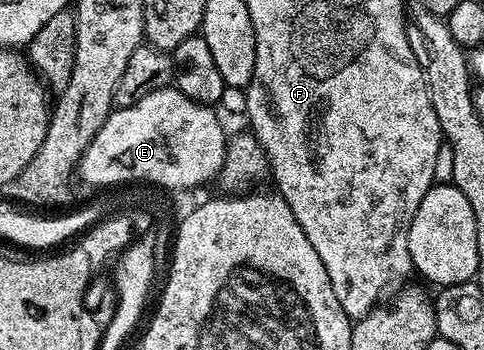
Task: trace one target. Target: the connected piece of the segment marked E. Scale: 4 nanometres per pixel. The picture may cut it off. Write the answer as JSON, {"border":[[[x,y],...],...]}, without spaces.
{"border":[[[177,87],[157,89],[132,107],[114,109],[84,151],[80,177],[90,185],[104,185],[100,187],[149,183],[166,191],[213,182],[222,170],[228,140],[214,112],[211,106],[188,99]]]}

